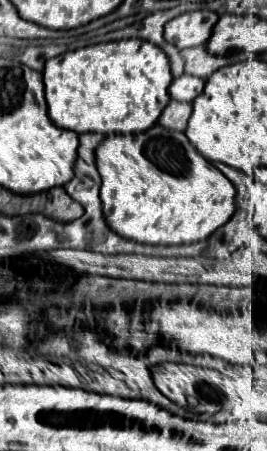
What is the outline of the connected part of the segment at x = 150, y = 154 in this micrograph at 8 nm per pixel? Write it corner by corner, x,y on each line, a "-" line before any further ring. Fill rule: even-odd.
154,125
142,133
126,135
108,135
102,145
96,149
96,165
102,177
100,199
104,209
104,219
118,235
148,243
148,245
182,245
206,239
212,231
224,225
236,209
236,187
226,179
214,163
202,157
188,137
180,131
164,129

